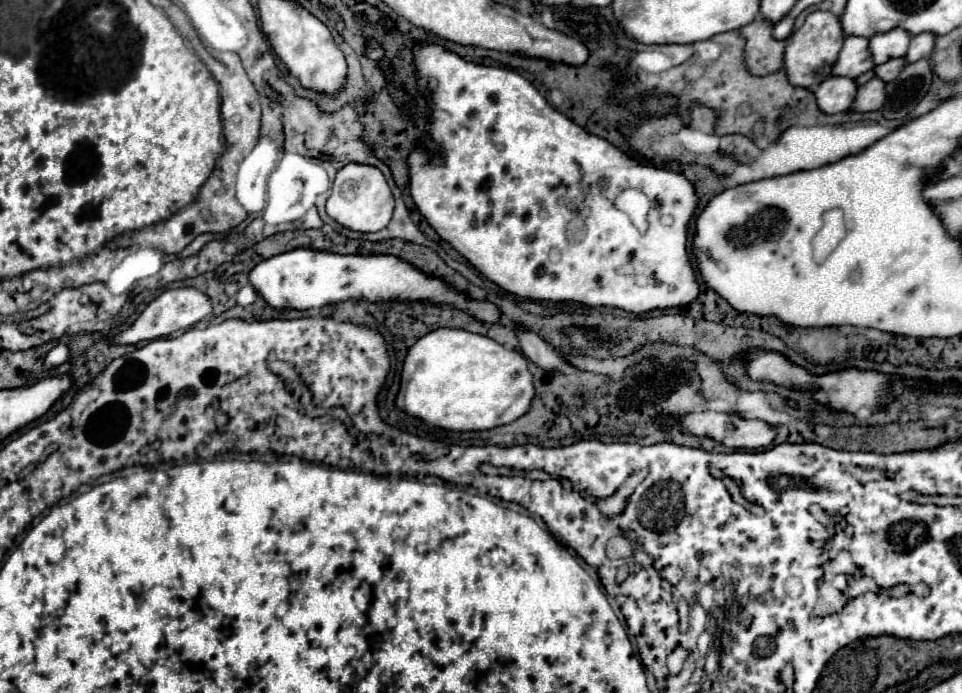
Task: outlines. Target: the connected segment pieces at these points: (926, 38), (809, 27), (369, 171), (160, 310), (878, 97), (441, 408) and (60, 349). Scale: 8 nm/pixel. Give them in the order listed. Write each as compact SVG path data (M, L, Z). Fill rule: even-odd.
M921 33L921 35L911 37L909 51L907 51L907 55L903 57L905 63L915 63L917 59L929 57L929 55L931 55L931 49L933 49L933 41L935 41L935 37L933 37L931 33Z
M827 11L811 13L805 19L803 27L793 31L793 35L789 35L787 45L785 45L783 67L785 67L789 83L793 83L795 87L805 87L805 89L811 89L811 87L817 87L819 83L823 83L831 73L831 65L837 61L843 41L845 41L845 37L843 37L841 23L833 13L827 13Z
M347 163L337 171L331 197L327 199L327 215L335 219L339 225L349 227L353 231L371 233L383 229L393 213L393 193L385 181L385 175L373 167L363 163Z
M181 287L181 289L169 289L163 295L159 295L157 299L153 299L147 309L139 315L139 319L123 333L119 333L115 337L115 343L123 343L123 345L131 345L131 343L139 343L139 341L151 341L151 339L159 339L159 337L167 337L171 333L183 331L193 327L195 323L199 323L203 317L207 317L211 313L211 301L207 299L205 293L193 289L193 287Z
M871 79L867 81L863 87L859 87L851 109L857 113L869 113L869 111L877 111L881 109L885 101L885 83L881 79Z
M437 329L409 347L395 405L429 427L483 431L525 415L533 395L533 375L521 353L463 329Z
M57 345L55 349L49 351L49 355L45 357L45 367L55 367L55 365L61 365L63 361L69 359L69 349L65 345Z

